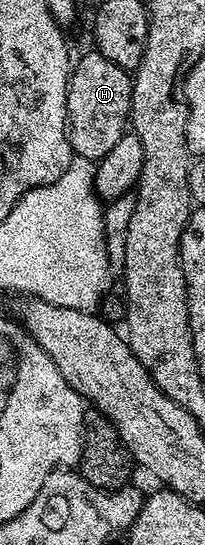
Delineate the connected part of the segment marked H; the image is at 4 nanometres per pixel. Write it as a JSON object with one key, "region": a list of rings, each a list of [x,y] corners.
{"region":[[[94,48],[88,49],[88,54],[83,54],[74,59],[71,67],[71,77],[67,80],[67,135],[69,136],[69,144],[71,145],[72,155],[88,160],[100,160],[107,157],[109,152],[113,152],[114,146],[121,140],[123,134],[128,133],[129,119],[131,117],[131,84],[132,75],[128,71],[122,70],[117,64],[113,64],[113,60],[105,60],[105,56],[101,56],[101,52]]]}

